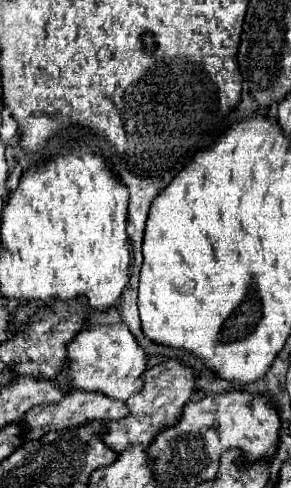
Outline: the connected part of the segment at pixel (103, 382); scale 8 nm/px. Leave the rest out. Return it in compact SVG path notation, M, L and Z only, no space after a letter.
M124 322L110 326L88 326L68 344L68 360L56 376L58 384L70 384L72 390L102 392L116 400L128 400L144 386L142 374L146 370L148 354L138 344Z

